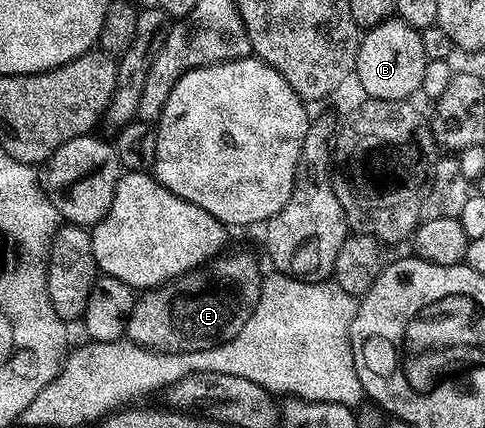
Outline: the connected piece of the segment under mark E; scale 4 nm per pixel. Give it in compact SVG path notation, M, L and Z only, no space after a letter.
M227 254L211 259L203 268L179 274L177 278L165 282L162 286L143 291L132 306L132 315L128 321L127 341L144 346L147 350L198 352L209 350L211 346L238 336L242 324L250 320L260 299L262 273L260 274L260 266L256 263L254 255Z

